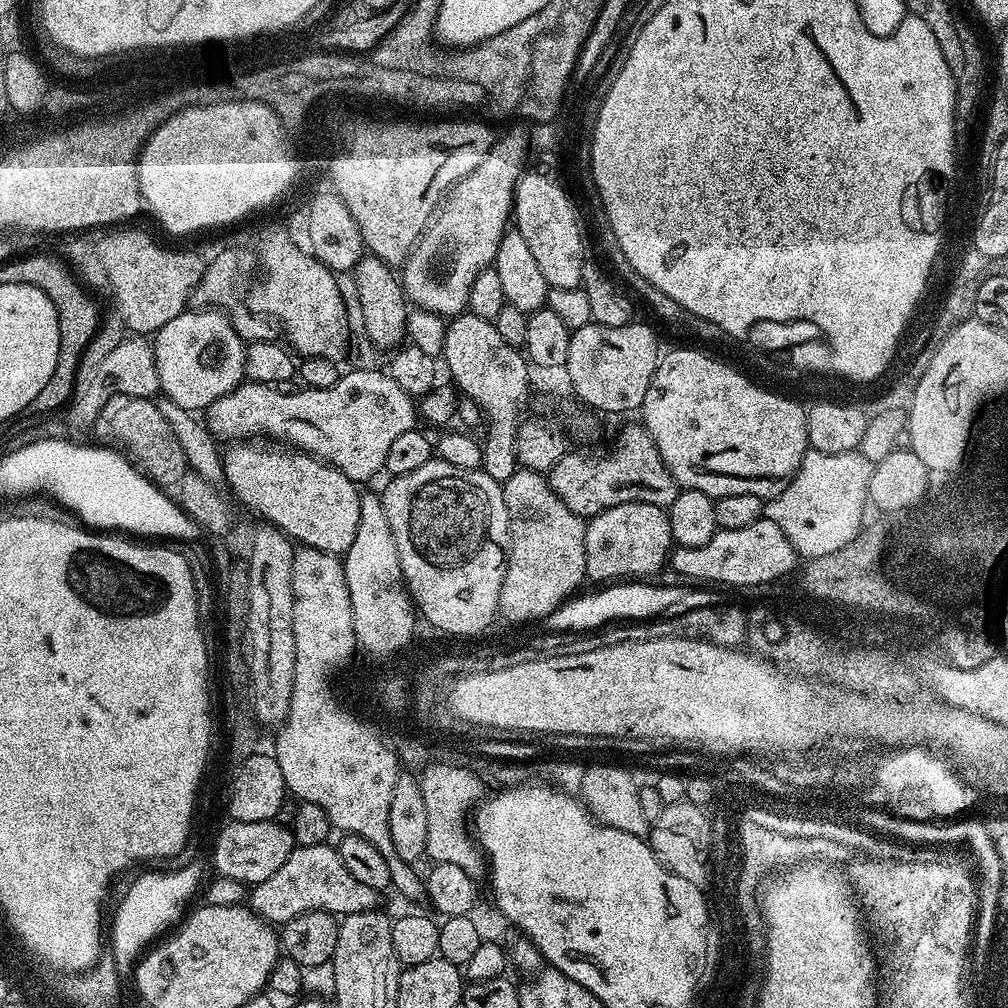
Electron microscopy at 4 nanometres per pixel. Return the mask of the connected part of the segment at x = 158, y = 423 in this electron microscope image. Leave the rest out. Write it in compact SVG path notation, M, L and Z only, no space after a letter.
M147 396L110 398L110 402L102 406L102 414L98 414L91 435L96 436L97 445L126 457L157 486L176 482L184 472L189 471L188 459L186 454L182 454L182 446L178 446L178 438L174 438L174 430L170 430L170 422L162 418L162 410L158 410L156 400Z

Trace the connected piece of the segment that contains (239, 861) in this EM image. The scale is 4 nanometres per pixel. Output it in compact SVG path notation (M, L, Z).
M272 818L262 822L234 820L223 827L216 832L219 852L214 863L215 871L226 878L238 878L238 882L249 886L266 882L266 878L270 878L270 874L274 874L274 870L278 870L278 866L282 866L286 858L290 858L293 848L297 847L291 827L278 824Z

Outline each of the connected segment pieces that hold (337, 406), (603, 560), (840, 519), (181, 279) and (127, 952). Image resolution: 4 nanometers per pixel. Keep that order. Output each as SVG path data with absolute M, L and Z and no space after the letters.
M360 368L357 372L345 371L340 380L326 390L301 387L300 392L284 391L288 390L270 384L241 382L234 390L222 394L222 398L208 405L206 427L221 441L240 442L243 441L240 440L243 436L256 436L259 432L272 440L285 440L288 443L285 445L323 460L325 464L346 474L346 478L357 482L381 475L391 444L401 434L411 432L417 427L418 408L413 397L408 396L406 390L402 390L402 386L398 386L398 382L394 382L384 370L371 372L368 368Z
M626 502L622 506L614 506L602 514L591 517L584 529L586 534L586 577L600 582L621 582L629 578L652 578L660 567L667 565L670 553L674 548L668 513L658 506L650 506L646 502Z
M810 450L802 458L800 469L794 474L786 490L765 503L764 516L784 531L786 538L794 546L797 557L813 558L840 550L859 534L865 523L864 507L867 509L870 504L868 487L873 467L859 450L846 454L822 454Z
M120 226L115 230L84 230L73 235L69 239L72 241L68 244L66 260L73 273L97 297L105 296L106 299L112 300L121 322L132 331L129 333L154 334L162 326L166 326L170 318L178 318L178 314L189 307L192 291L202 278L206 260L196 252L179 252L176 248L163 248L154 237L128 227L132 226Z
M181 863L175 870L177 872L148 872L129 886L128 893L125 894L124 901L121 902L120 909L112 920L111 963L121 978L131 977L149 945L159 941L165 933L175 929L185 919L193 903L192 895L199 888L201 891L206 870L203 863Z

